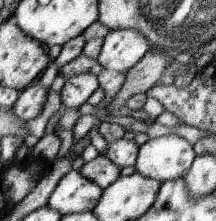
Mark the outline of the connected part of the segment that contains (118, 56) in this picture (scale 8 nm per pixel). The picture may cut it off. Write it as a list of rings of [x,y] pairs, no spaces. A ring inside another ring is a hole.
[[[134,29],[109,30],[98,57],[105,70],[126,73],[141,61],[151,43]]]

